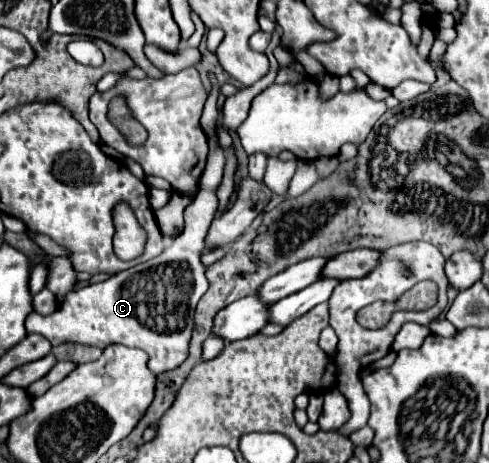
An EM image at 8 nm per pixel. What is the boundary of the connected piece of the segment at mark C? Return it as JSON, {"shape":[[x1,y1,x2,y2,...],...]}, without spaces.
{"shape":[[210,74,209,78,212,89,204,105,200,125,208,137,210,153,200,179,200,191,184,213,184,233,178,239,168,241,162,255,132,269,120,271,102,283,70,291,64,297,64,303,52,315,40,315,32,311,26,319,28,333,38,333,46,337,53,347,62,343,80,343,98,349,104,349,112,343,138,347,148,353,148,367,156,375,178,367,188,357,188,343,194,329,194,309,198,299,208,289,200,257,206,231,218,207,216,187,220,185,224,173,224,151,218,145,218,137,214,132,218,118,217,99,220,86,213,74]]}

